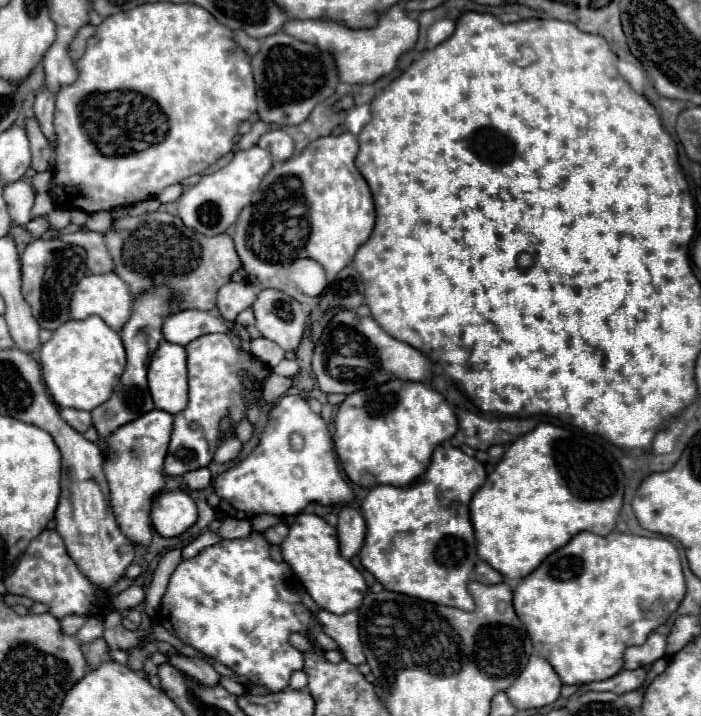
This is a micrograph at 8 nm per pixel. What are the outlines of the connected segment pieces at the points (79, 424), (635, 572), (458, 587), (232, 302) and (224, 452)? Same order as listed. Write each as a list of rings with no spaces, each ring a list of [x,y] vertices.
[[[60,409],[60,415],[62,419],[74,427],[76,431],[84,433],[90,425],[92,425],[92,419],[90,419],[90,411],[80,411],[80,409]]]
[[[582,531],[562,549],[554,551],[544,563],[520,579],[514,589],[514,609],[524,623],[534,653],[544,657],[560,675],[562,683],[592,683],[616,675],[622,665],[622,653],[630,645],[642,645],[646,637],[676,611],[684,599],[684,573],[676,545],[664,537],[638,537],[612,531],[606,537]]]
[[[442,443],[432,455],[432,467],[414,485],[374,487],[360,505],[366,521],[366,539],[360,549],[362,567],[388,591],[472,611],[468,581],[480,559],[468,505],[484,479],[486,471],[480,461]]]
[[[240,281],[240,283],[226,283],[224,287],[220,287],[218,291],[218,311],[226,321],[236,321],[236,315],[240,311],[244,311],[246,307],[252,307],[252,303],[256,301],[258,291],[248,283],[248,281]]]
[[[226,437],[224,443],[216,449],[216,455],[214,455],[214,461],[216,463],[228,463],[232,459],[236,459],[242,451],[242,443],[236,439],[236,437]]]

